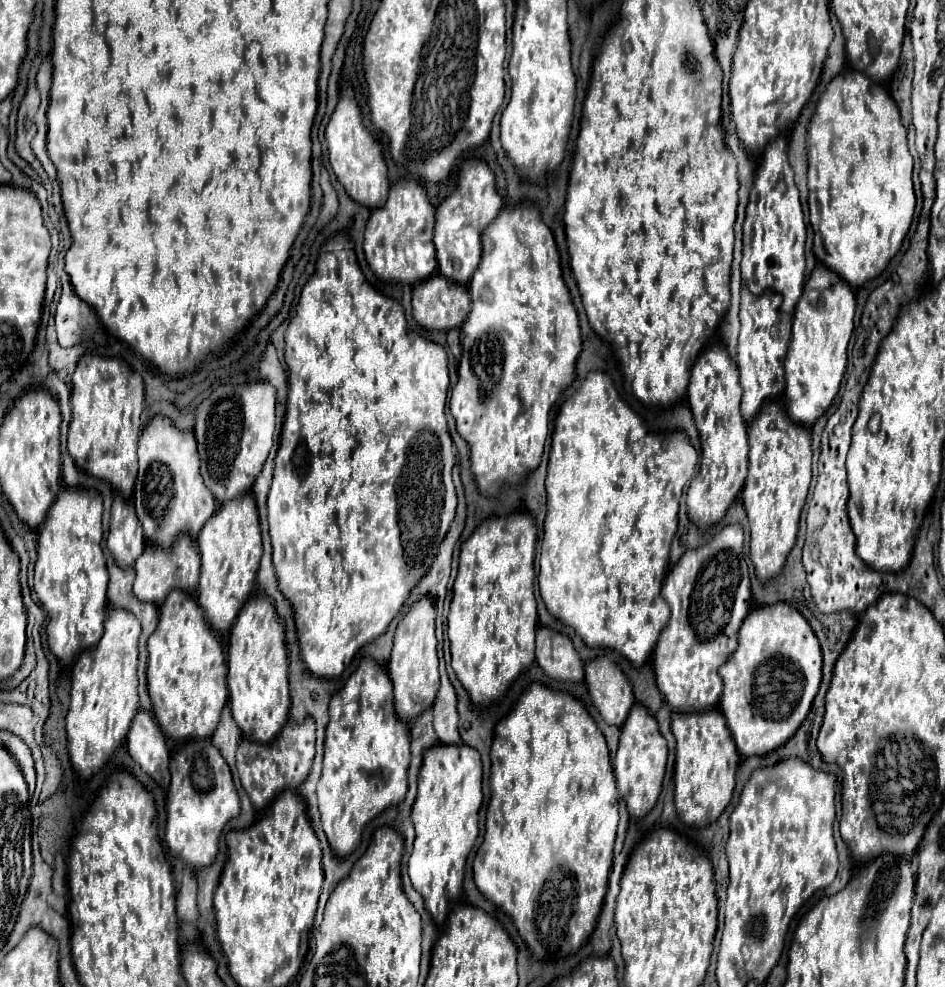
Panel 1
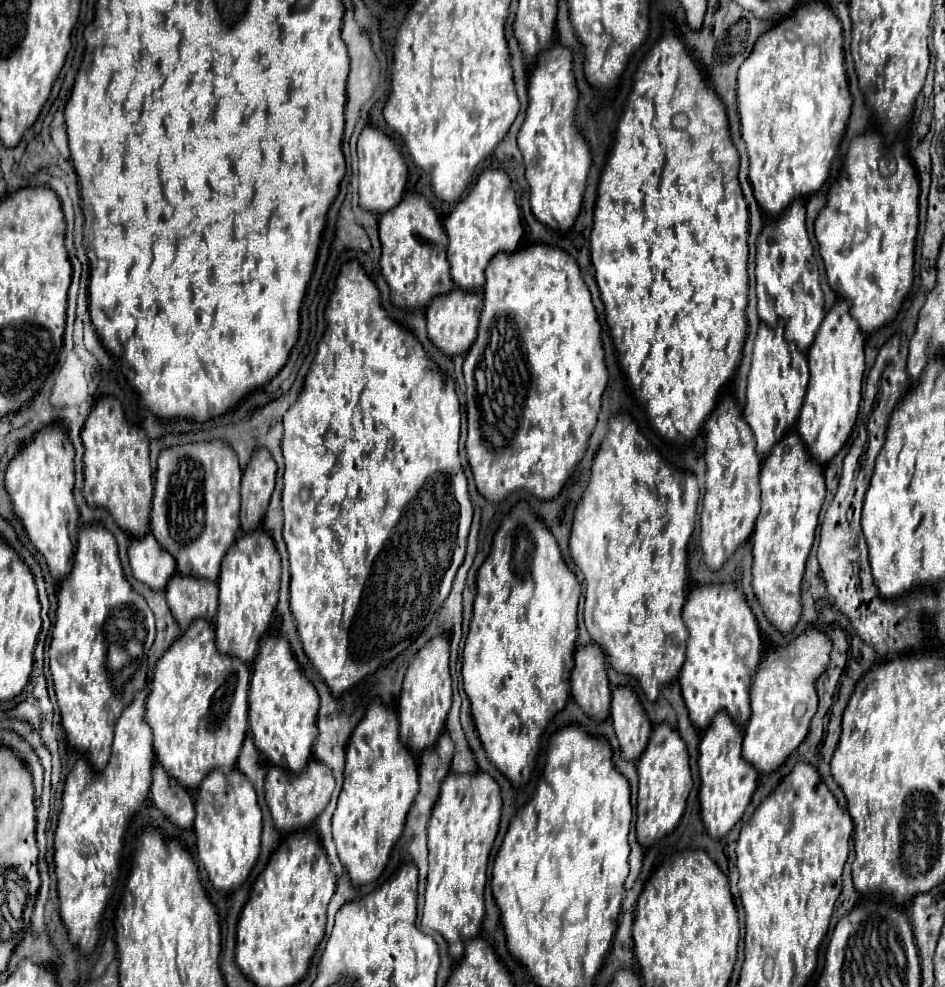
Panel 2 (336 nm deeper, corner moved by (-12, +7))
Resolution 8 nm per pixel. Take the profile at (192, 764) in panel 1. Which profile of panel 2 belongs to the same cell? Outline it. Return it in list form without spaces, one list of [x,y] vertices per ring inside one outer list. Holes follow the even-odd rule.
[[[211,770],[205,776],[201,790],[197,790],[193,830],[197,836],[199,860],[211,884],[219,892],[237,890],[247,880],[261,854],[261,808],[251,782],[239,770],[227,776],[221,774],[221,770]]]

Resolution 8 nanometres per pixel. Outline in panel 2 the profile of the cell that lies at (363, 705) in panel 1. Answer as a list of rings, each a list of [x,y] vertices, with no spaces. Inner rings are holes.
[[[371,702],[367,706],[363,720],[357,724],[353,738],[349,740],[345,756],[347,756],[345,758],[345,782],[343,782],[337,810],[333,814],[333,842],[337,846],[341,864],[347,868],[351,882],[355,886],[363,886],[381,876],[383,868],[387,866],[391,848],[399,840],[405,828],[407,812],[417,794],[417,760],[409,750],[405,750],[405,746],[401,746],[401,740],[397,736],[395,712],[385,708],[381,702]]]

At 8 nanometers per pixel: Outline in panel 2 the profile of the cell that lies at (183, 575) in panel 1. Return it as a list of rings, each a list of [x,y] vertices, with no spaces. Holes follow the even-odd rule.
[[[175,574],[165,594],[181,630],[187,630],[187,626],[197,618],[215,618],[219,596],[217,582],[201,582],[199,578],[185,578]]]

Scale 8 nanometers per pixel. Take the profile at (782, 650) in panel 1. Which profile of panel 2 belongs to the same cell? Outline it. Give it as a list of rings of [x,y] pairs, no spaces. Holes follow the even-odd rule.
[[[809,628],[787,648],[771,648],[763,654],[751,682],[751,720],[745,728],[743,758],[761,774],[775,772],[803,742],[817,710],[815,682],[829,664],[831,640]]]

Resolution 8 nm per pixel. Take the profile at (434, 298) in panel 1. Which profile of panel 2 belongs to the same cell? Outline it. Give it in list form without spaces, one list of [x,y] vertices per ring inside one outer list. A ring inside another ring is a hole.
[[[455,288],[453,294],[445,294],[445,298],[435,298],[429,304],[427,314],[427,332],[429,340],[439,348],[441,354],[453,358],[457,354],[467,354],[471,344],[477,338],[477,328],[479,328],[479,316],[483,310],[483,294],[479,292],[467,292],[461,288]]]

